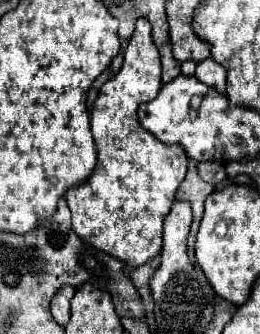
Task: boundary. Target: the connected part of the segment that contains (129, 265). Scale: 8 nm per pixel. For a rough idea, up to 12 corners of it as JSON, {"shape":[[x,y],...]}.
{"shape":[[146,19],[90,115],[98,157],[66,191],[74,233],[124,261],[160,253],[188,167],[138,123],[162,87]]}

